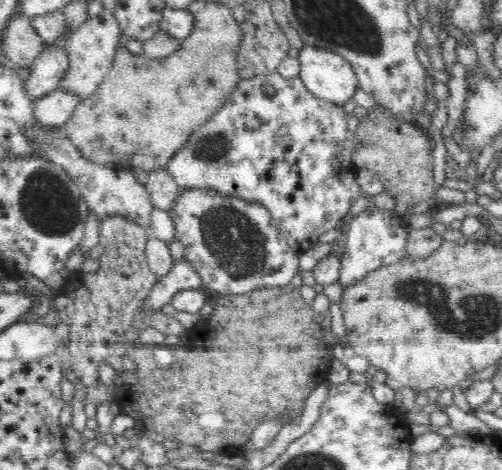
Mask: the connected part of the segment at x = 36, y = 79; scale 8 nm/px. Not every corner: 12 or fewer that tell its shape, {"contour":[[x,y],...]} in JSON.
{"contour":[[62,45],[44,49],[23,83],[31,99],[58,90],[69,69]]}

